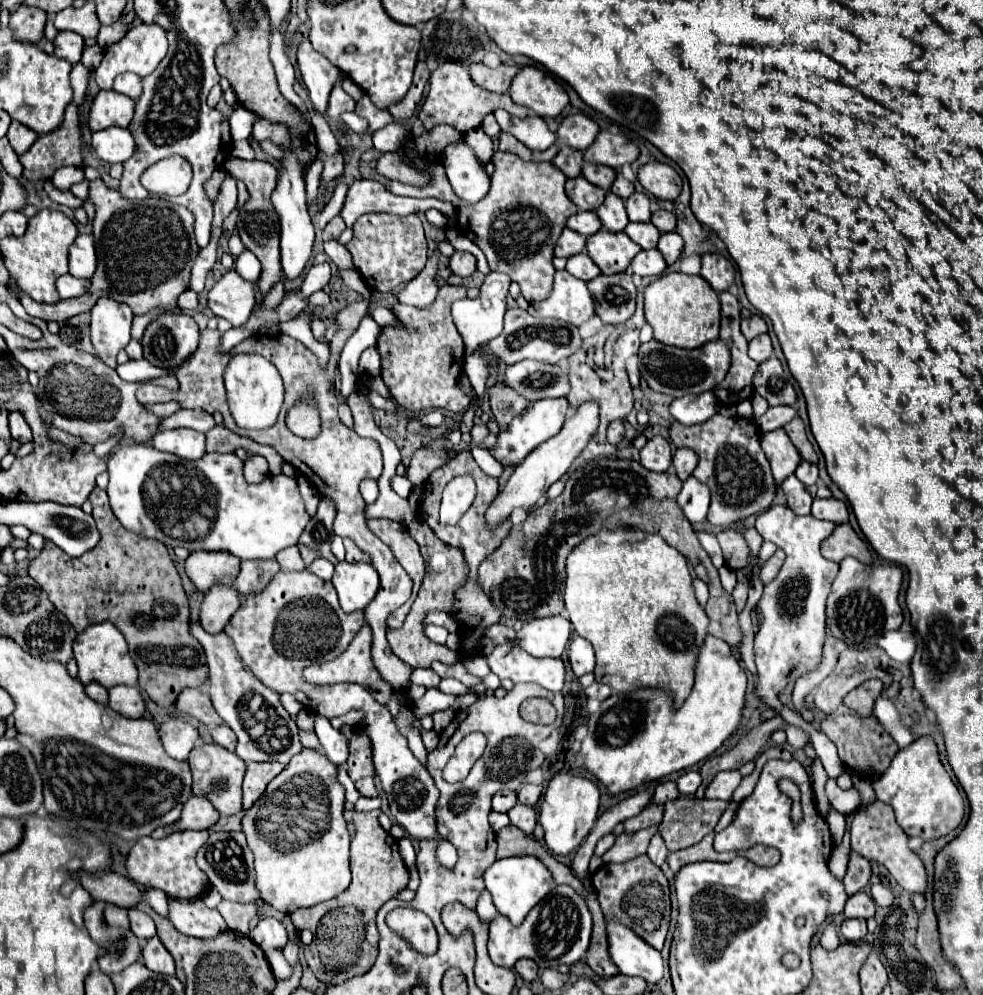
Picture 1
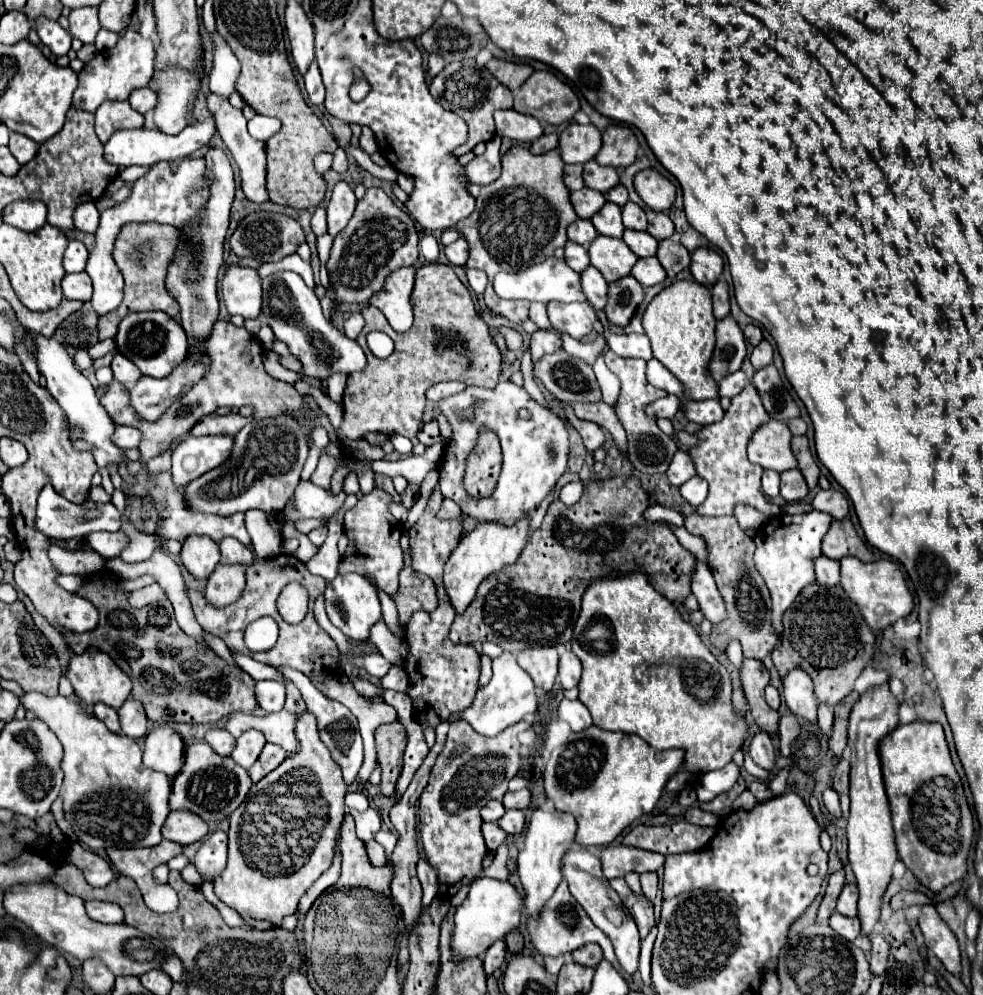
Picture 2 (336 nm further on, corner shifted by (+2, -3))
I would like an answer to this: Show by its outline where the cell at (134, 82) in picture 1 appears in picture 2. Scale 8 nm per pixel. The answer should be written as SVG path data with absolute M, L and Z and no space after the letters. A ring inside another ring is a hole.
M144 87L144 89L134 89L128 97L130 105L138 111L138 113L146 113L150 109L156 107L156 93L150 89L150 87Z

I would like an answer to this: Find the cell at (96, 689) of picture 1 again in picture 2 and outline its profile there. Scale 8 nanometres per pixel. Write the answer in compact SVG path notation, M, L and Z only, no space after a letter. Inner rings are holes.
M96 703L96 705L94 705L94 715L96 715L100 721L104 721L104 725L106 725L110 731L120 733L120 723L118 723L118 713L116 713L116 709L112 709L112 707L104 705L104 703Z

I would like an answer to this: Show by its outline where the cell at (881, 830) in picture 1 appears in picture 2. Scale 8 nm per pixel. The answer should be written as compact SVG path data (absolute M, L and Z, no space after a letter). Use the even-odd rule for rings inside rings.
M922 905L922 915L918 919L924 933L924 941L930 953L934 953L952 975L960 975L960 949L958 939L946 921L938 915L934 905Z

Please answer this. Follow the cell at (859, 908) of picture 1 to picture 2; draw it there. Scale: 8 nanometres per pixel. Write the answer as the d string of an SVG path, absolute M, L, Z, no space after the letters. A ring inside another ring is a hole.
M848 883L844 885L840 897L838 897L838 907L836 911L846 915L846 917L858 917L858 891L856 891L856 883Z

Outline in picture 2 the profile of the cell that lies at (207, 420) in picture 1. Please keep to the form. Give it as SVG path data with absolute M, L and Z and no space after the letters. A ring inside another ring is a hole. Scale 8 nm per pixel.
M116 425L116 433L114 433L114 443L118 447L124 447L124 449L132 449L132 447L138 447L140 445L140 439L142 439L142 433L136 429L136 427L128 427L128 425Z

